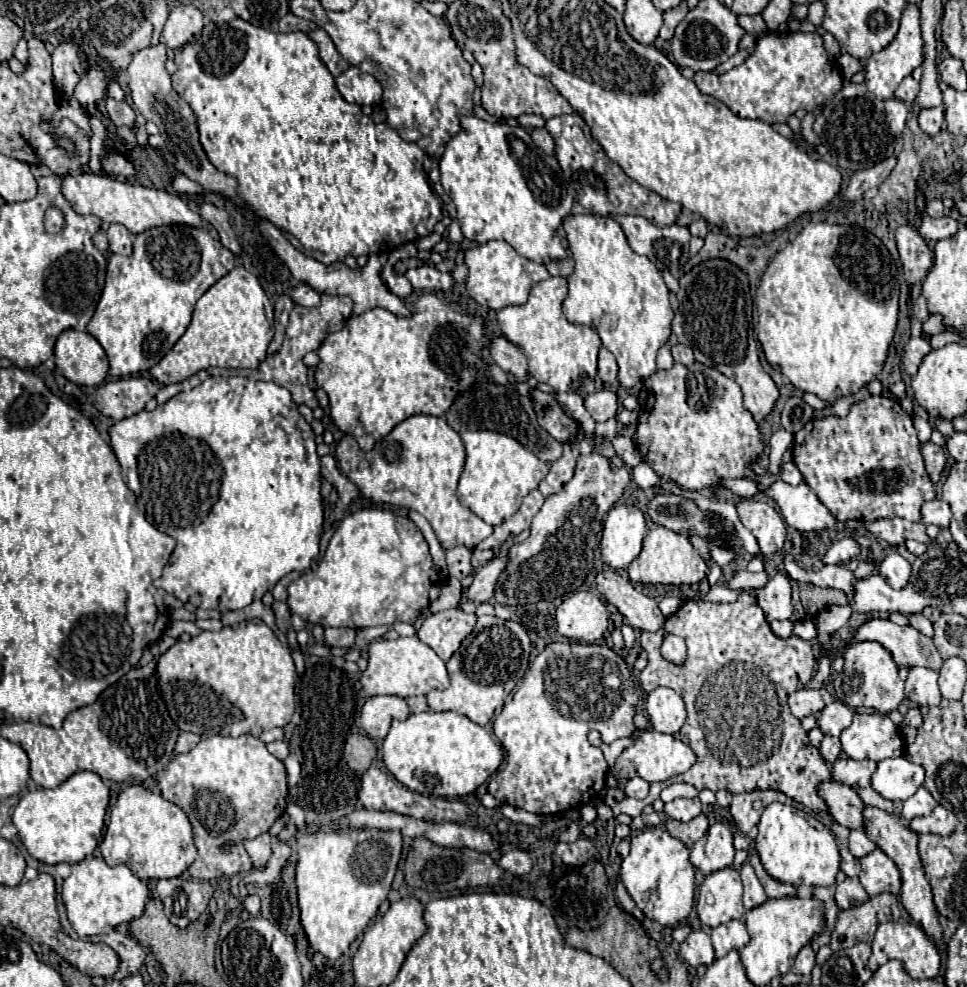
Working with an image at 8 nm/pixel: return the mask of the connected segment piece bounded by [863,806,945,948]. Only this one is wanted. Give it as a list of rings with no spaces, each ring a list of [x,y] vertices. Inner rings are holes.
[[[865,806],[863,808],[863,818],[865,818],[865,834],[869,836],[871,842],[875,842],[899,868],[901,872],[901,904],[905,906],[905,910],[909,912],[909,916],[921,924],[921,928],[935,940],[935,944],[939,948],[945,948],[943,940],[941,940],[941,926],[937,922],[937,910],[933,904],[933,896],[931,896],[931,886],[923,874],[923,866],[917,854],[917,840],[919,834],[911,832],[911,828],[903,822],[903,818],[899,814],[889,814],[885,810],[879,810],[875,806]]]

